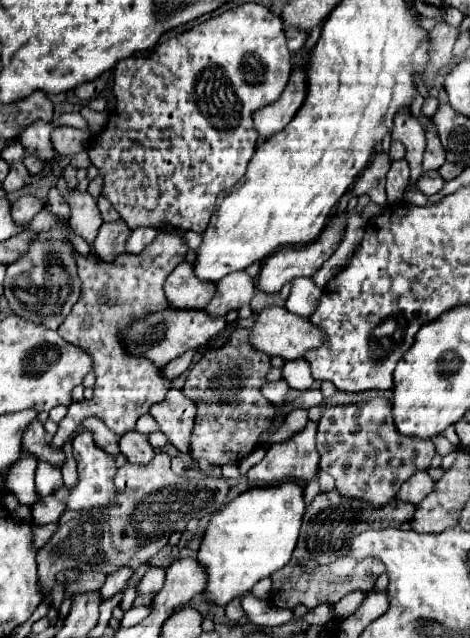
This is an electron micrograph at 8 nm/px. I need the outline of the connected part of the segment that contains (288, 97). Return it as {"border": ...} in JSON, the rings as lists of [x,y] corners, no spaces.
{"border":[[[293,71],[283,95],[275,103],[261,107],[259,111],[253,113],[255,131],[259,133],[259,137],[267,139],[281,131],[293,119],[303,99],[305,99],[305,73]]]}

